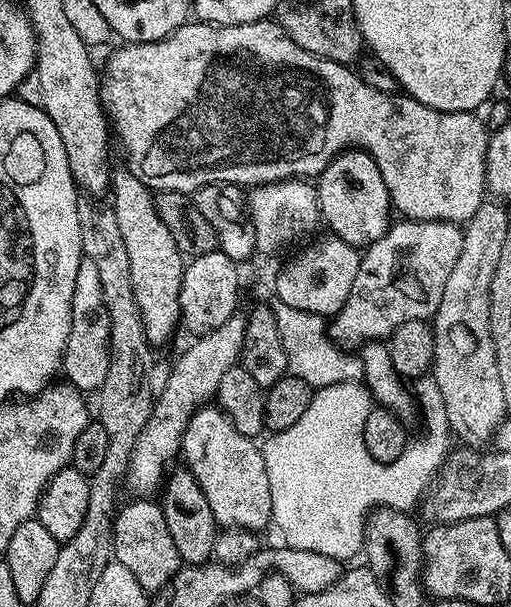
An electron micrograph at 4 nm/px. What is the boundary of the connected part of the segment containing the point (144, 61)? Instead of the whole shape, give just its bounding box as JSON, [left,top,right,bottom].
[99,19,489,223]

